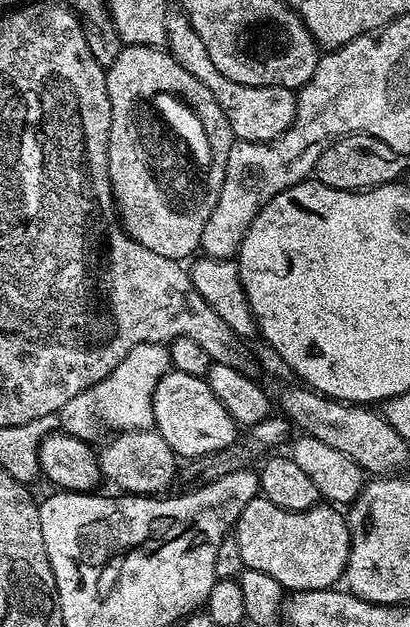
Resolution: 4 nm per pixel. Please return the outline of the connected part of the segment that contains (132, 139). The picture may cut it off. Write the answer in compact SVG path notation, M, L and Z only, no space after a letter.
M122 46L116 61L108 64L105 80L111 101L109 184L113 187L113 198L120 222L127 234L139 245L151 249L151 253L159 253L159 257L178 261L185 261L185 258L188 260L198 254L207 217L211 217L219 201L219 193L223 189L227 157L235 141L231 125L225 116L217 117L217 121L205 123L209 131L221 133L213 137L215 161L207 161L207 163L201 163L195 151L177 151L177 147L173 147L173 143L165 139L165 129L159 123L159 107L157 107L159 97L172 96L172 99L175 99L177 95L181 99L189 99L189 97L212 97L212 93L202 81L197 81L187 73L168 50L160 47Z

